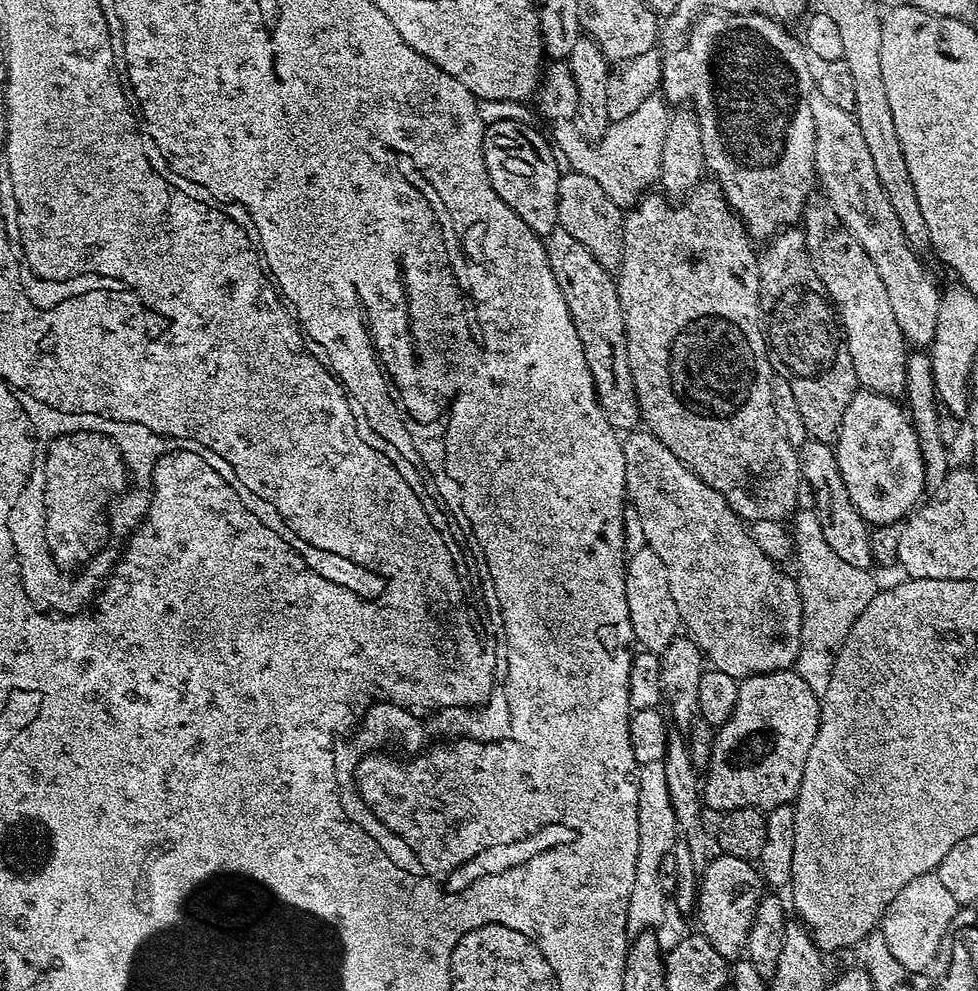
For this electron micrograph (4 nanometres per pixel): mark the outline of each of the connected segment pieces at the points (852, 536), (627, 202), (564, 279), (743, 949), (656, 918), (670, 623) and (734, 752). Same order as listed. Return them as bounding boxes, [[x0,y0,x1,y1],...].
[[799,439,872,569],[550,94,669,210],[543,226,641,434],[694,854,764,962],[628,761,678,934],[624,547,682,653],[702,670,821,814]]

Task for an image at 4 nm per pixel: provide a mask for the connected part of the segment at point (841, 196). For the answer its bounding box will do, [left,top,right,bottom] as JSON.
[810,90,941,348]

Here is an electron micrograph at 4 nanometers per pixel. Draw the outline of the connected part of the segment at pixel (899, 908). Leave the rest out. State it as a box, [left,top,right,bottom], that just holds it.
[880,873,960,973]

